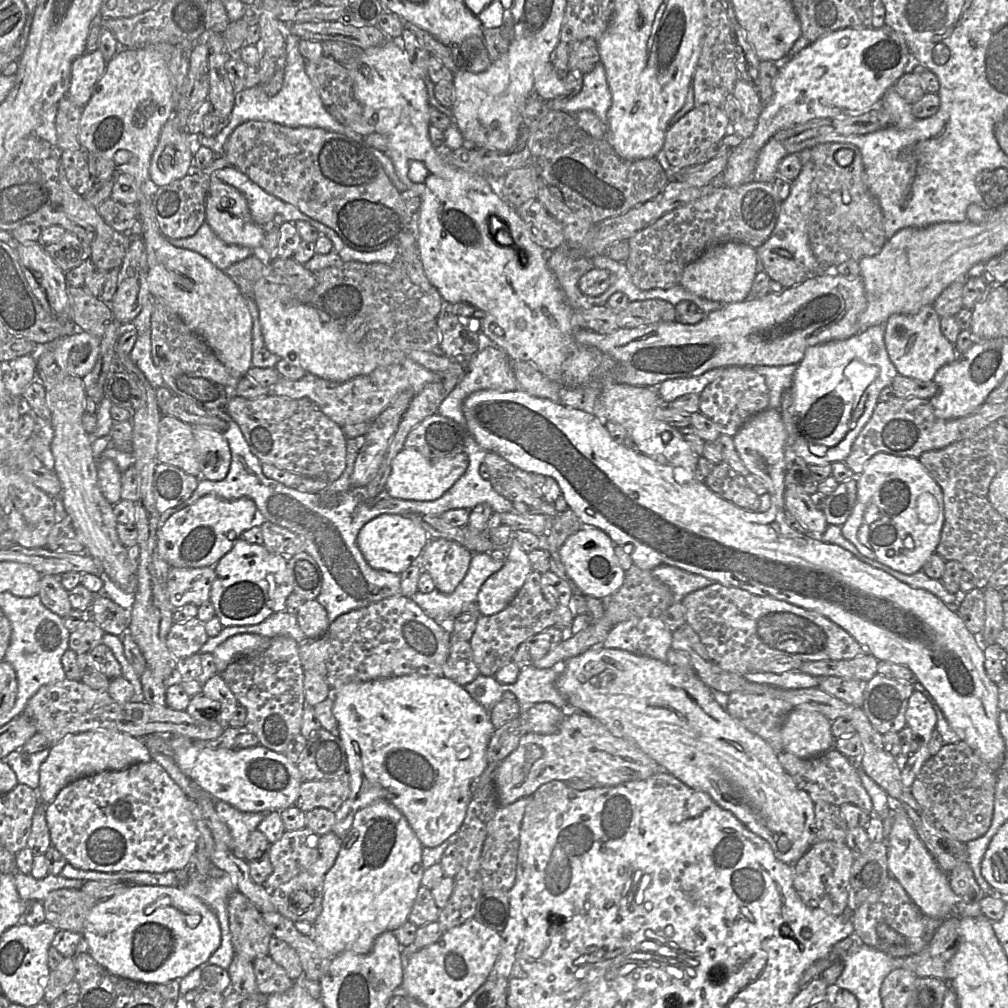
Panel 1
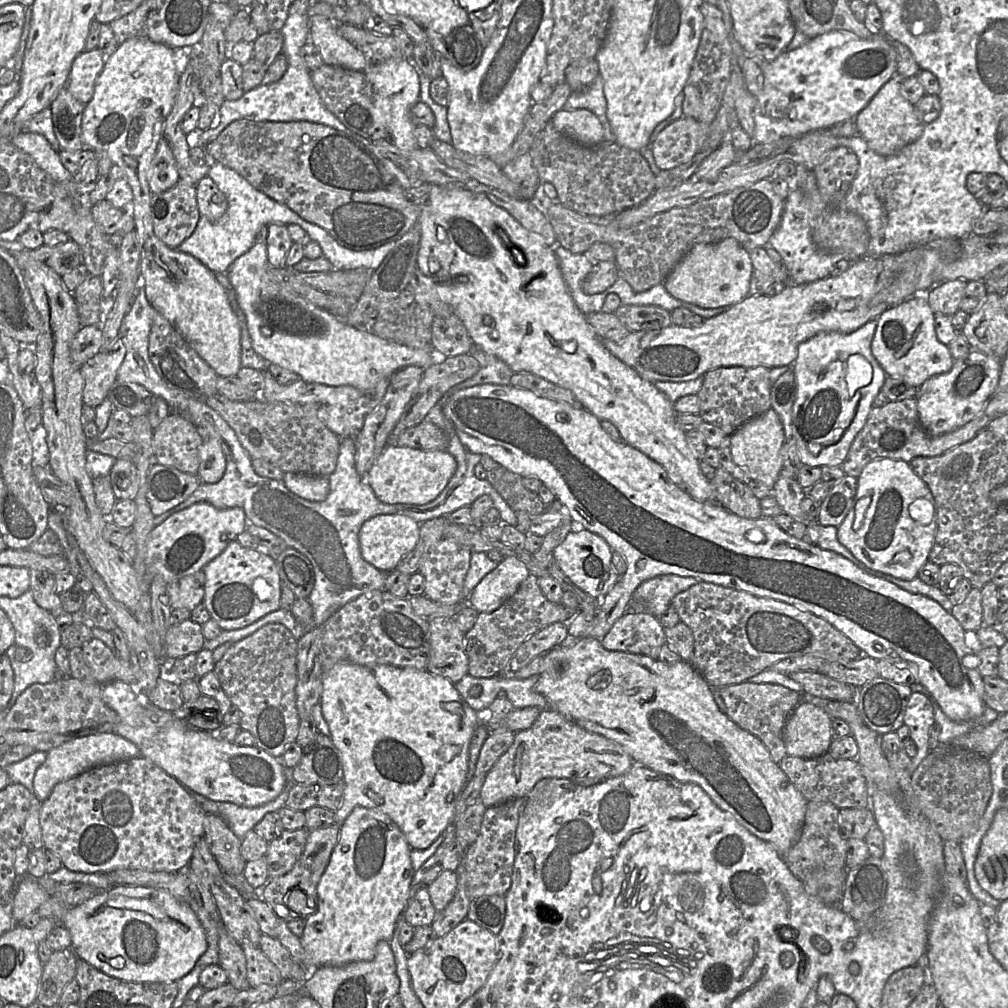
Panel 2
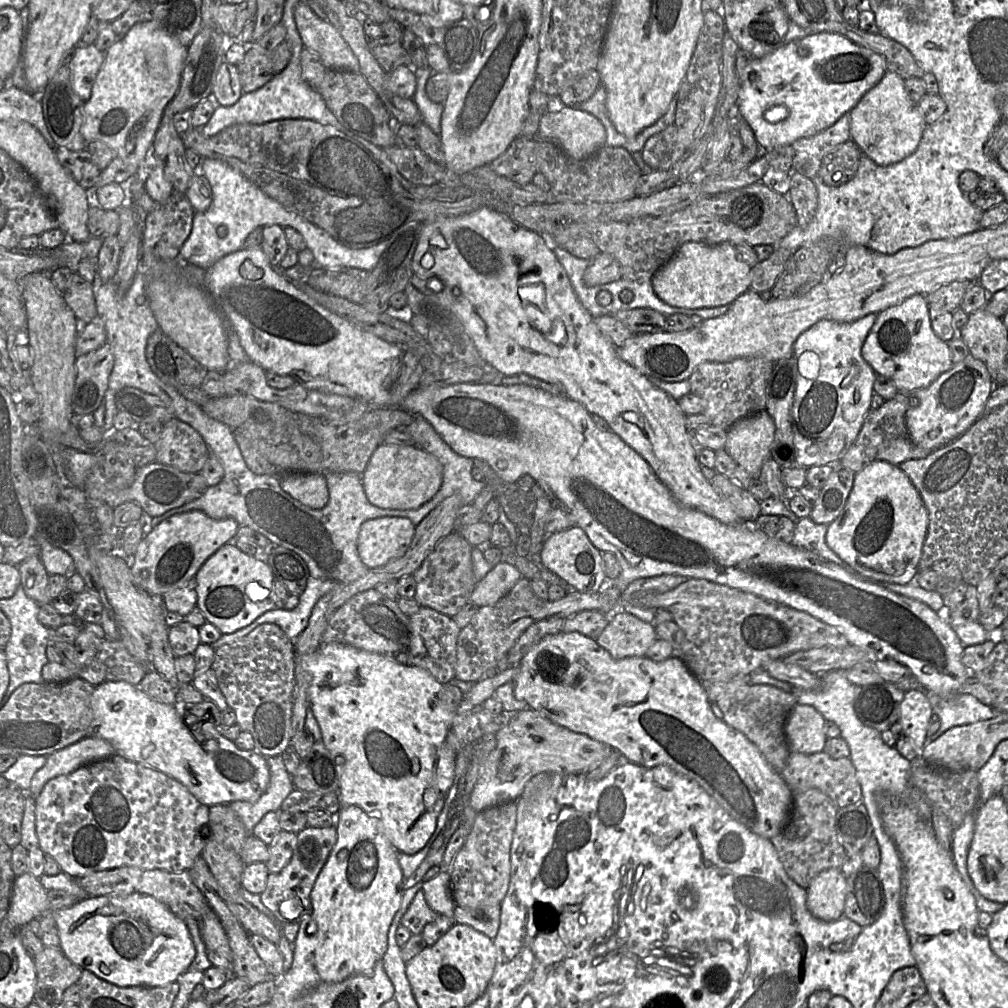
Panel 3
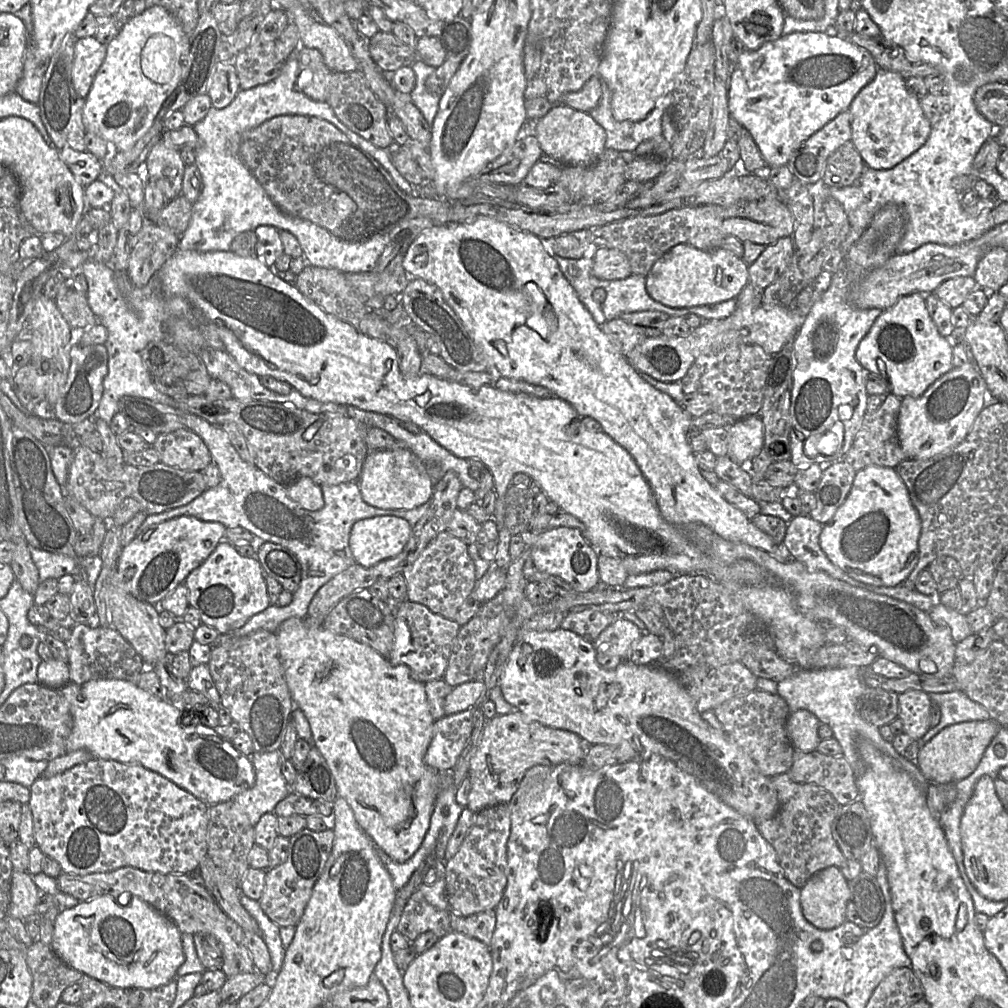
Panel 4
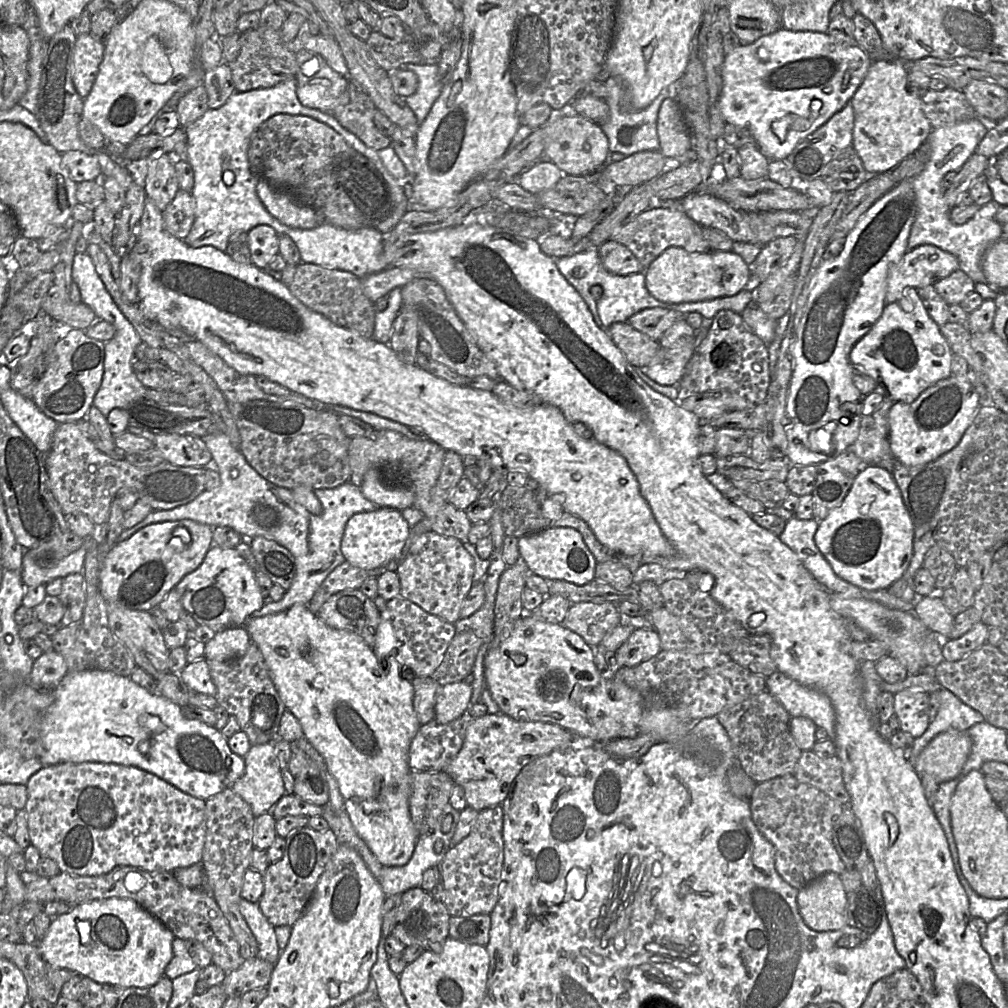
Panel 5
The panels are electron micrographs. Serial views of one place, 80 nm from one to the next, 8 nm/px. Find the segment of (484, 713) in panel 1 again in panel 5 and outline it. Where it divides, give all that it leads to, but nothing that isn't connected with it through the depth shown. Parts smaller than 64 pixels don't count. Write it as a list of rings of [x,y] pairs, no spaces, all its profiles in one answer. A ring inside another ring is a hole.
[[[295,604],[277,614],[251,617],[244,627],[263,654],[287,711],[297,718],[304,737],[322,755],[336,779],[357,835],[382,865],[406,865],[419,839],[409,811],[412,791],[409,749],[421,727],[413,707],[412,682],[402,677],[402,668],[394,657],[380,660],[360,636],[327,626],[307,605]]]

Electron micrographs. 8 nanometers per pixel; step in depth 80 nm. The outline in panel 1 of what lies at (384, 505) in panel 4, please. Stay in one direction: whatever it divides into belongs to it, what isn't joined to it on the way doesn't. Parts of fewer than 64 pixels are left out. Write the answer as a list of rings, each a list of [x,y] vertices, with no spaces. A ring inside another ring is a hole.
[[[403,447],[391,462],[391,472],[384,491],[393,498],[416,501],[433,501],[441,497],[466,471],[468,456],[430,458],[415,449]]]

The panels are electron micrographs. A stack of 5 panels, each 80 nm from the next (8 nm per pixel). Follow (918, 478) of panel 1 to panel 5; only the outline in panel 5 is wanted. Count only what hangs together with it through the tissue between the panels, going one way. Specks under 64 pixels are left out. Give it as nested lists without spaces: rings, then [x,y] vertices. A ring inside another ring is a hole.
[[[877,465],[863,467],[842,503],[819,521],[814,542],[835,574],[857,587],[876,591],[888,589],[907,570],[913,556],[914,527],[893,474]]]

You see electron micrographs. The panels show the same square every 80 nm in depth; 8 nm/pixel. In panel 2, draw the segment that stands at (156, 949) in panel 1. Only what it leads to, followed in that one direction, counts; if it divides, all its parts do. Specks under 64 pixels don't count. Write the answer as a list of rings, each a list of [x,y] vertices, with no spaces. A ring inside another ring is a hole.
[[[115,885],[101,890],[86,902],[70,908],[58,925],[70,932],[71,948],[79,959],[127,982],[178,982],[195,967],[208,948],[206,931],[190,904],[176,899],[166,890],[151,887]]]

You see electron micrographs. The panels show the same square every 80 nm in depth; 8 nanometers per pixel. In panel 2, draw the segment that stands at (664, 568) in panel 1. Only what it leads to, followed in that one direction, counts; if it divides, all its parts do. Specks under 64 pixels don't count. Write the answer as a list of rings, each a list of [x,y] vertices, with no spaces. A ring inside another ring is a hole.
[[[674,574],[646,579],[631,595],[627,612],[647,613],[657,618],[671,605],[678,593],[698,582],[695,578]]]

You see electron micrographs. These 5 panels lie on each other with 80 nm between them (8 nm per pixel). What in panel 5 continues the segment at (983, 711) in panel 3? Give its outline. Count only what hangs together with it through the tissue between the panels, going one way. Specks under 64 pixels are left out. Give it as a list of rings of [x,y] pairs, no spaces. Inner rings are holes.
[[[947,689],[939,690],[940,709],[930,722],[927,730],[915,738],[911,756],[908,759],[915,766],[915,760],[925,746],[939,733],[949,729],[966,731],[975,724],[985,721],[983,715],[965,704],[954,693]]]

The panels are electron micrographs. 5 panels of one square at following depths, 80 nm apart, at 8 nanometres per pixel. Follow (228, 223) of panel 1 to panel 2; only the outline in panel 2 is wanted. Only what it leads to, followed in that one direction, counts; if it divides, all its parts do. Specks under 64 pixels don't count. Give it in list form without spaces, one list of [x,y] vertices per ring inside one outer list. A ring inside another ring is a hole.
[[[208,176],[202,178],[195,186],[200,215],[211,221],[221,218],[228,207],[226,196]]]

